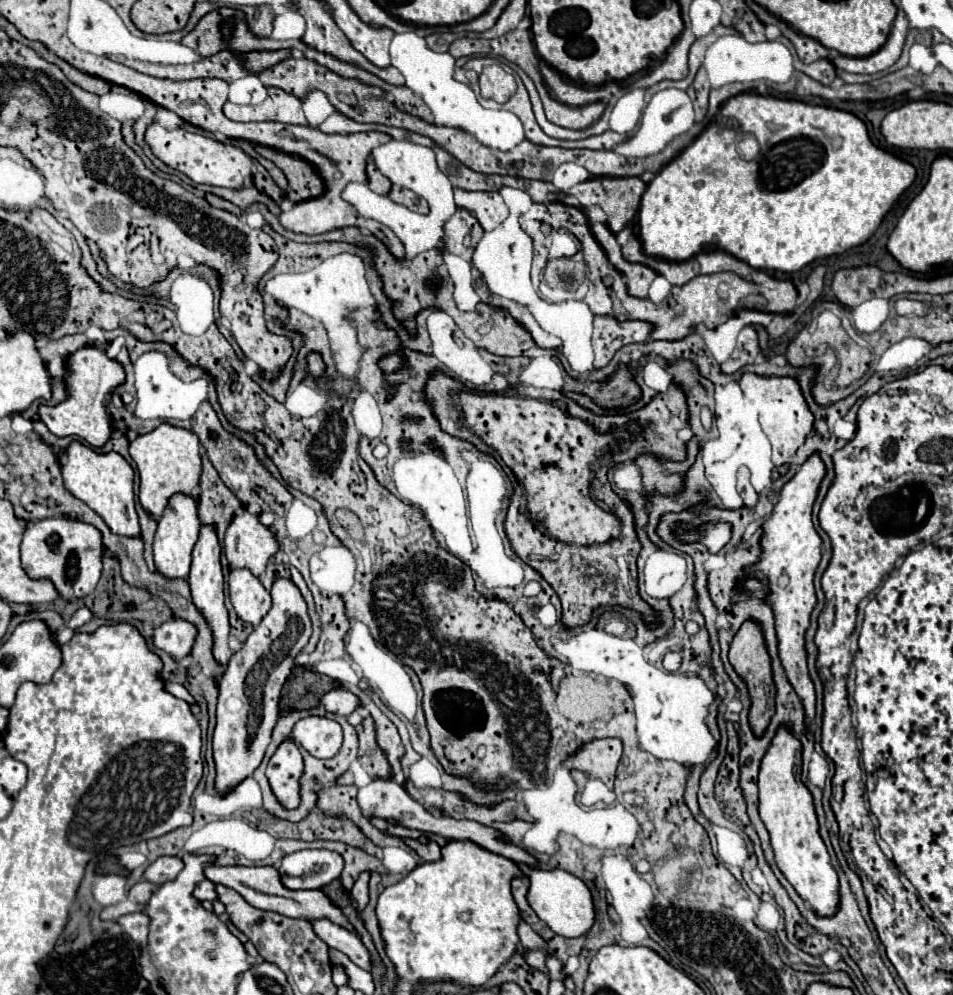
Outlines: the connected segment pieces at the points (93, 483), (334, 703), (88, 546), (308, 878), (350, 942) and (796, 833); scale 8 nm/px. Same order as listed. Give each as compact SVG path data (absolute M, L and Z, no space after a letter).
M76 440L68 446L64 454L66 458L64 458L62 474L64 474L66 490L74 498L86 502L114 534L130 536L130 538L140 536L140 524L134 508L134 490L132 490L134 470L130 468L130 464L116 452L100 454Z
M334 688L320 698L320 706L336 716L348 716L358 708L358 698L342 688Z
M66 516L28 522L22 540L22 568L32 580L50 580L64 600L88 596L100 580L104 546L100 544L100 532L90 524L72 520Z
M300 850L286 858L278 868L282 886L288 890L316 890L340 878L344 860L330 850Z
M320 918L320 920L308 920L312 930L316 932L318 938L322 938L330 948L336 948L340 952L344 952L356 966L370 970L370 956L368 950L364 948L364 944L360 942L360 938L346 930L344 926L334 924L328 918Z
M780 728L772 748L768 748L758 778L758 812L770 834L770 844L774 850L774 860L786 880L804 898L816 916L830 918L840 910L840 890L838 874L830 864L828 850L818 834L818 820L812 804L812 794L800 780L802 760L800 760L800 740L792 736L786 728Z

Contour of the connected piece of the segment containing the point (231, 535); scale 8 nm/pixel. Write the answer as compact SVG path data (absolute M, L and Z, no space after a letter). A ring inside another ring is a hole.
M246 510L228 526L224 538L224 554L230 568L246 568L254 576L262 576L268 560L278 552L278 542L270 528L258 522L258 516Z

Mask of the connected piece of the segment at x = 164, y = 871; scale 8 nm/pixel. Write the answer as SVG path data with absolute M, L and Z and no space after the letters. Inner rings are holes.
M162 856L156 862L152 862L146 870L144 870L144 880L162 886L168 880L174 880L176 874L180 874L180 870L184 868L182 860L176 856Z

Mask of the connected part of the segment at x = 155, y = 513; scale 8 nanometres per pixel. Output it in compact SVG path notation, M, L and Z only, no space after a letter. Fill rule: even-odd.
M162 424L150 434L138 436L134 442L130 442L130 456L136 462L138 474L140 474L140 492L138 500L142 508L158 522L164 508L168 506L168 500L174 494L186 494L198 500L200 496L200 472L202 472L202 460L200 460L200 444L198 436L190 430L182 430L170 424Z

